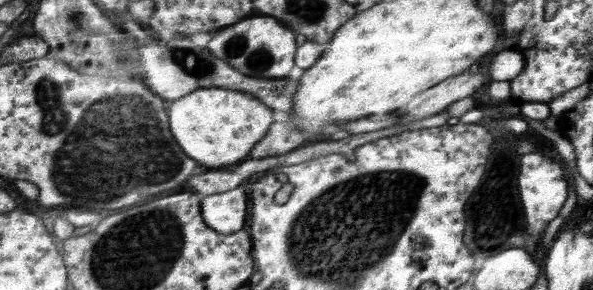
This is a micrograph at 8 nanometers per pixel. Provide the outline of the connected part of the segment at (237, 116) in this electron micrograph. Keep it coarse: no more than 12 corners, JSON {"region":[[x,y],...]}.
{"region":[[214,87],[170,102],[178,145],[216,169],[244,159],[272,109]]}

